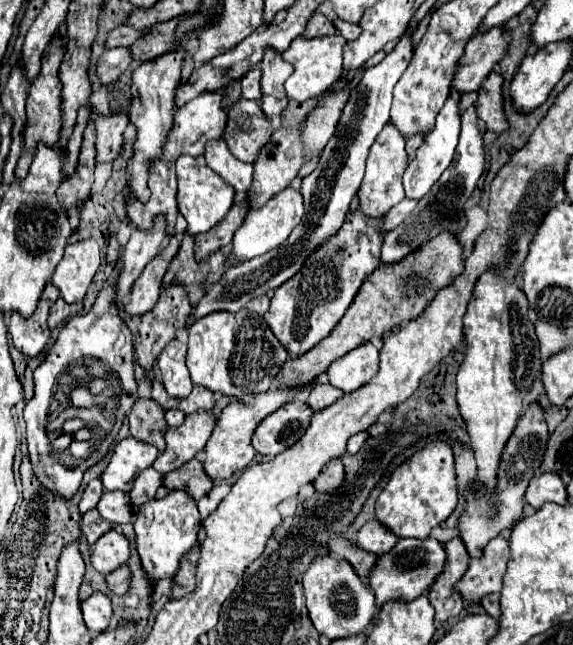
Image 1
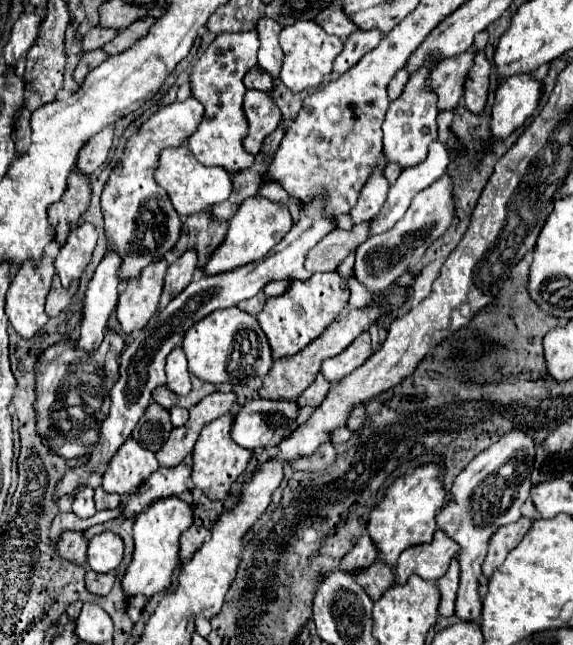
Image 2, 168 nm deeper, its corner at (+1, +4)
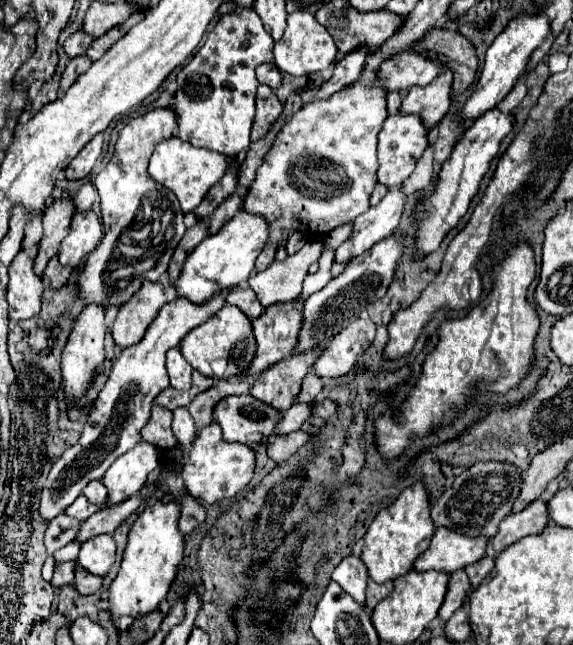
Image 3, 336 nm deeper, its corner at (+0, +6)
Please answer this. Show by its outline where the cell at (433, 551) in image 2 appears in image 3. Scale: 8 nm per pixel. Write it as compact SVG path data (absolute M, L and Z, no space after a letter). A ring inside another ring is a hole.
M436 528L428 550L416 560L416 570L444 570L448 574L464 570L486 556L486 536L466 536L450 528Z

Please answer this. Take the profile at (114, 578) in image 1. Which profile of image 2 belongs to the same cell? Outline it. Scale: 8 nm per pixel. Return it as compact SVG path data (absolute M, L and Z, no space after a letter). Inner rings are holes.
M89 570L87 576L85 576L85 586L87 586L87 590L93 592L93 594L97 594L97 596L109 594L111 588L113 588L113 582L115 582L115 572L99 574L99 572Z

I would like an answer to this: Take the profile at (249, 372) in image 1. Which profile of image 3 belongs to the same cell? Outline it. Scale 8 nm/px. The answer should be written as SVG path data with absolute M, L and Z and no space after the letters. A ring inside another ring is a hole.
M224 304L212 318L208 318L204 324L196 326L194 330L190 330L182 338L180 352L186 358L186 362L194 370L202 372L204 376L212 376L210 362L216 360L216 358L224 358L228 362L228 368L224 372L224 378L236 376L236 374L240 374L242 370L248 368L248 364L250 364L250 360L254 356L254 350L256 350L256 340L252 336L252 328L250 326L252 324L250 324L248 316L244 316L244 312L240 312L240 308Z

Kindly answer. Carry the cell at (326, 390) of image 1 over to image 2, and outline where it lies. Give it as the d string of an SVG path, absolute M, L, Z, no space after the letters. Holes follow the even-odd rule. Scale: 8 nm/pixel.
M317 374L317 378L315 378L315 382L299 396L299 406L303 408L303 406L311 406L311 408L317 408L323 400L325 400L325 396L327 396L327 392L329 392L329 388L331 388L331 384L321 376L321 374Z

